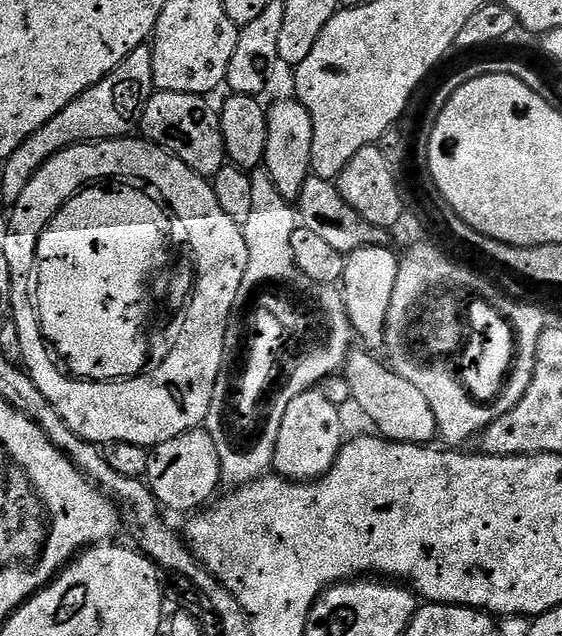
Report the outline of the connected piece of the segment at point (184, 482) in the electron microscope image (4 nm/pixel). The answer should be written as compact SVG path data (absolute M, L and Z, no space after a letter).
M203 427L192 428L190 431L186 431L185 434L172 438L168 442L158 444L151 453L146 482L161 507L169 511L172 509L176 512L193 513L205 507L215 497L214 492L217 488L221 487L222 468L219 450L211 433Z

